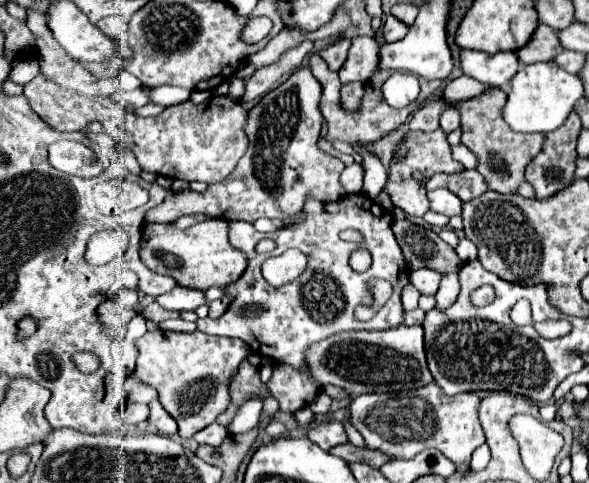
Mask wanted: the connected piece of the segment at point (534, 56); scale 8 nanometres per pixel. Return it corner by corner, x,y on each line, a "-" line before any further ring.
538,24
536,32
532,34
532,40
516,52
520,64
534,64
534,62
550,62
558,52
562,50
556,30
548,28
546,24

